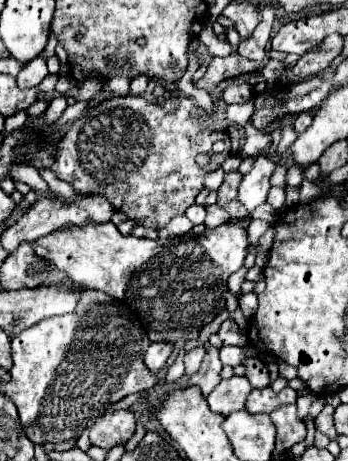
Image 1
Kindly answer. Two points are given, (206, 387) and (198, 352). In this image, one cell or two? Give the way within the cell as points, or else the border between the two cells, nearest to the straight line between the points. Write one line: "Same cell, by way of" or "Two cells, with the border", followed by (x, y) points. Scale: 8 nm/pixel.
Two cells, with the border (185, 379), (188, 379), (191, 375), (193, 375), (193, 373), (196, 373), (199, 370), (199, 367), (201, 366), (203, 359), (205, 358), (206, 351)

